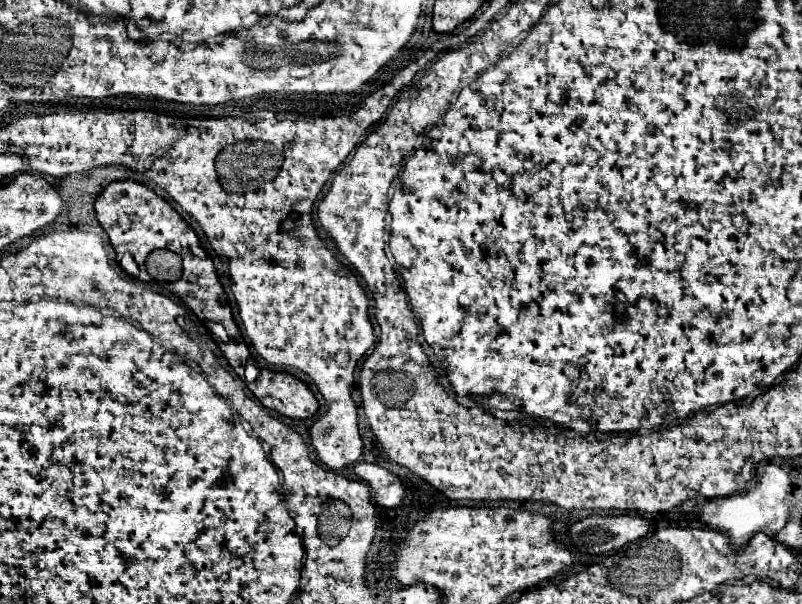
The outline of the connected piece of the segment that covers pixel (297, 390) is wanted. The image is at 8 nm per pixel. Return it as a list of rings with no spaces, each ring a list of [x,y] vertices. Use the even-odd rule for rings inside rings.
[[[265,370],[247,388],[261,400],[265,408],[277,410],[287,418],[311,418],[319,410],[319,402],[311,388],[289,372]]]

